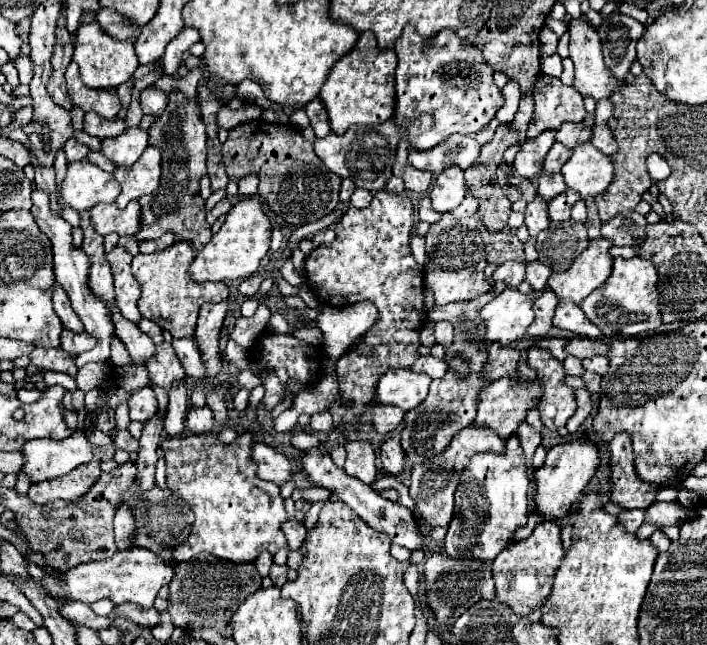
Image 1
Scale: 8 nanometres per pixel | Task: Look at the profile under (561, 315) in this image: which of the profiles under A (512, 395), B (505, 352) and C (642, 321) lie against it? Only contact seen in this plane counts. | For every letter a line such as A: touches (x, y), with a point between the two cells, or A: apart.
A: apart
B: apart
C: touches (592, 322)

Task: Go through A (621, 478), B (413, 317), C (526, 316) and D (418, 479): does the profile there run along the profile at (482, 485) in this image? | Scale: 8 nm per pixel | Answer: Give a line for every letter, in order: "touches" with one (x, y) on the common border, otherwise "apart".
A: apart
B: apart
C: apart
D: touches (465, 470)

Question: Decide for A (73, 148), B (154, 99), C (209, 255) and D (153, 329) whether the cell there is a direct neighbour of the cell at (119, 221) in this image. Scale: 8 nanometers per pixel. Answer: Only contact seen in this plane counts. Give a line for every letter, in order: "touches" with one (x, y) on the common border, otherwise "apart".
A: apart
B: apart
C: apart
D: apart

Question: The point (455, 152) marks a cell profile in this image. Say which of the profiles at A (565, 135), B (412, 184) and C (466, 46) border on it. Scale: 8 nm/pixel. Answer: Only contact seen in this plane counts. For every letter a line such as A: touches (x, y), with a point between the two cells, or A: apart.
A: apart
B: touches (423, 170)
C: touches (441, 142)

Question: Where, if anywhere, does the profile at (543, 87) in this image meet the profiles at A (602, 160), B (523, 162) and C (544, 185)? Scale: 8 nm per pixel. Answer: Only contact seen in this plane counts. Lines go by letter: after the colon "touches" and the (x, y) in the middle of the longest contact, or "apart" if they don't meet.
A: apart
B: touches (541, 133)
C: apart

